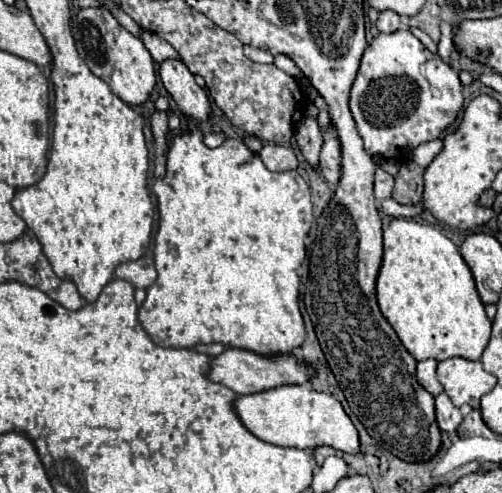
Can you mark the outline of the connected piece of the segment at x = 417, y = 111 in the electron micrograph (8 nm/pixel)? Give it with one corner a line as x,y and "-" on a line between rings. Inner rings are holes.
398,30
392,34
378,34
372,44
364,50
358,76
350,92
350,110
364,140
364,150
370,156
394,158
398,162
406,160
410,152
428,140
440,138
440,134
454,122
462,108
462,84
458,72
452,70
438,54
430,52
410,30

